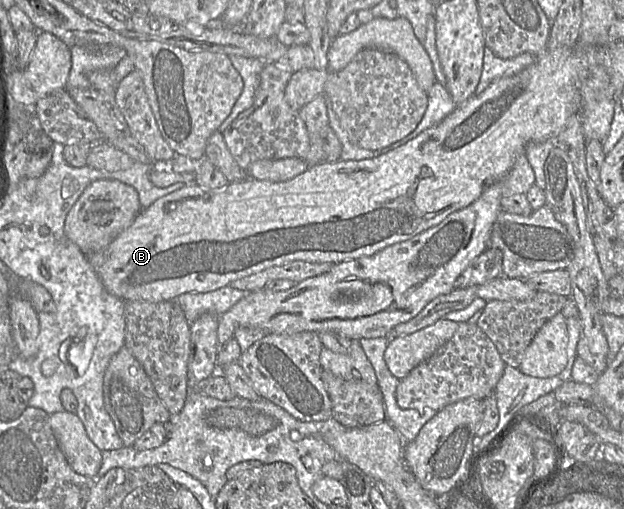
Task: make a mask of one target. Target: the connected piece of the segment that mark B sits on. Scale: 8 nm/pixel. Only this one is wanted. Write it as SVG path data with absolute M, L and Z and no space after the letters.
M577 50L569 56L552 55L546 51L538 56L533 64L518 74L492 82L480 95L474 95L463 104L456 106L453 112L436 126L424 130L404 145L377 157L365 160L323 161L310 166L304 173L284 182L269 182L247 177L240 181L228 183L224 188L214 190L206 190L198 185L185 185L142 209L128 228L115 237L105 248L87 255L88 259L103 286L110 294L124 301L160 302L174 300L179 295L188 292L204 293L213 291L229 285L234 280L290 261L339 263L374 255L388 246L413 238L439 224L449 214L473 203L488 186L502 180L508 174L518 157L526 153L529 143L555 139L565 126L568 118L578 111L581 113L580 86L582 83L582 70L582 57L579 56Z

